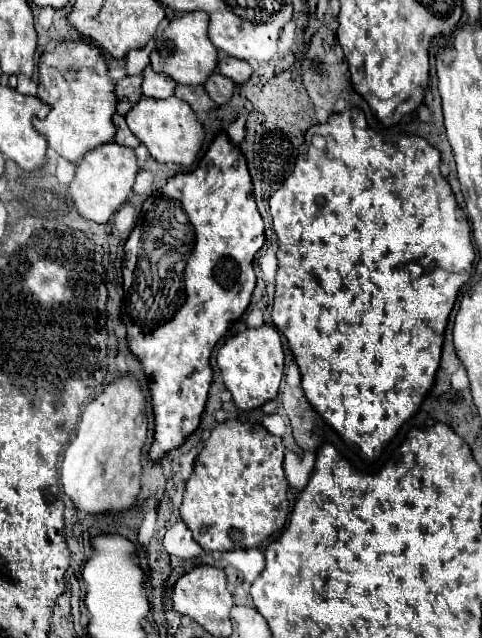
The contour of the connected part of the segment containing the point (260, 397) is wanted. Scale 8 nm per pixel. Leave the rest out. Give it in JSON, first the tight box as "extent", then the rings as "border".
{"extent":[216,327,283,411],"border":[[[269,327],[245,329],[226,339],[217,351],[216,362],[223,375],[225,387],[231,391],[233,401],[239,409],[249,411],[261,407],[263,403],[275,399],[279,391],[279,383],[283,379],[283,345],[279,333]]]}

